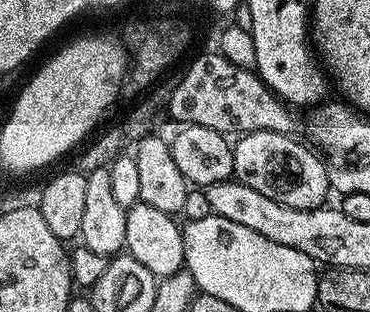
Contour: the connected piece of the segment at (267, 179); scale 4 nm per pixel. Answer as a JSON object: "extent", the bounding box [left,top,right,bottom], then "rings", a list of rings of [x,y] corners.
{"extent":[232,131,332,211],"rings":[[[248,131],[235,138],[232,143],[233,178],[256,189],[256,193],[264,193],[264,197],[272,197],[272,201],[292,209],[311,211],[327,206],[329,199],[326,198],[332,195],[327,164],[322,164],[317,159],[319,156],[305,142],[297,143],[294,138],[293,134],[285,135],[275,131]]]}

